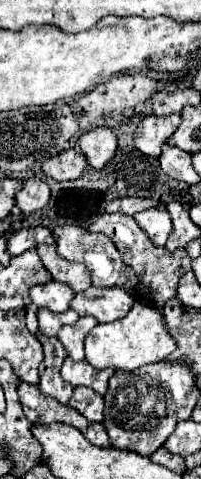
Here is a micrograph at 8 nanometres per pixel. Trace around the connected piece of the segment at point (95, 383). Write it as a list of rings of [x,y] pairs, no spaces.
[[[70,357],[64,359],[62,363],[62,377],[72,385],[72,387],[90,387],[94,391],[98,391],[100,395],[106,393],[108,389],[108,379],[114,375],[116,369],[104,369],[104,371],[98,371],[94,369],[90,363],[86,361],[72,361]]]

